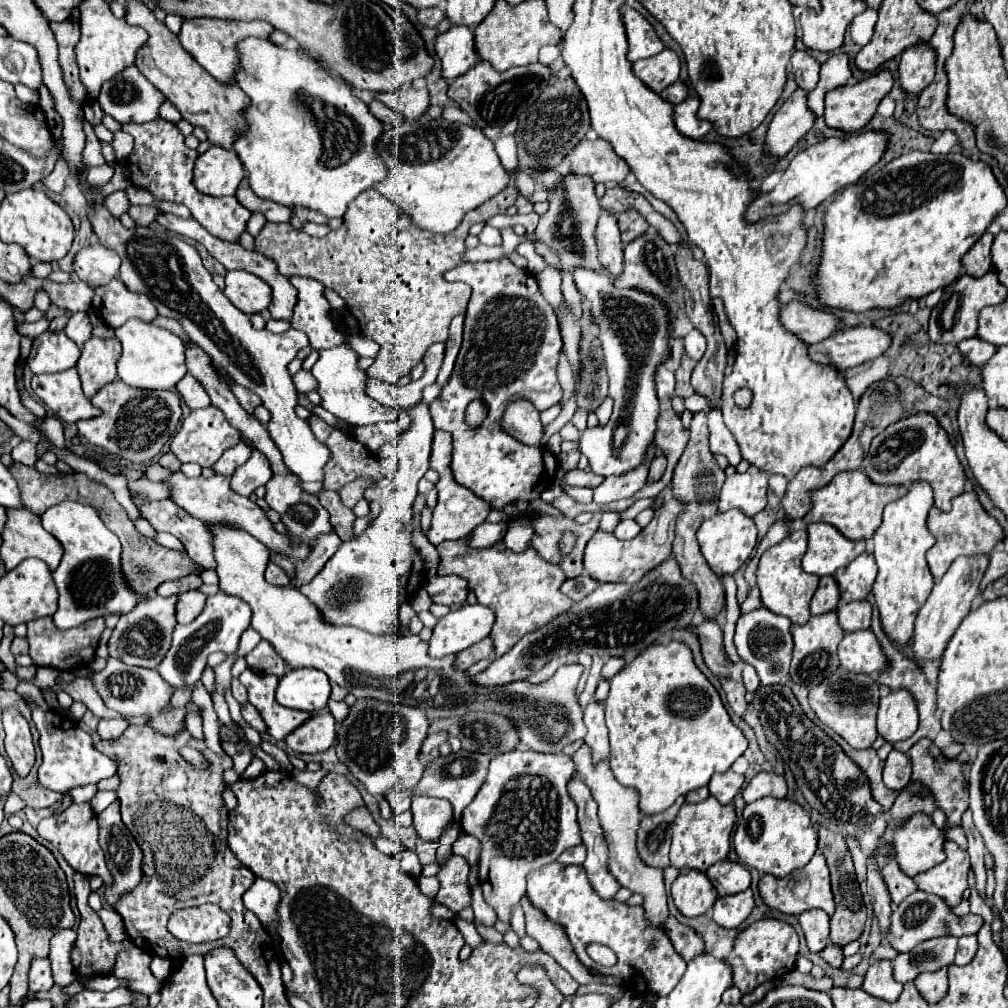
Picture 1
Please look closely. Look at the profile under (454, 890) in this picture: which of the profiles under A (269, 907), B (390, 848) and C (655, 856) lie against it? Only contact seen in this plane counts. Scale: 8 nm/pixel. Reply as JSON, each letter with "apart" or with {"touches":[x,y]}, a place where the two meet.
{"A":"apart","B":"apart","C":"apart"}

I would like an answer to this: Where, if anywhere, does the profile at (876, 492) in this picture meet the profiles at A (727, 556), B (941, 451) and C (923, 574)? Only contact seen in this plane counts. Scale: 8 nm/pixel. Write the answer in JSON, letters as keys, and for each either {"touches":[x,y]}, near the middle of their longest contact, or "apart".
{"A":"apart","B":{"touches":[879,483]},"C":{"touches":[884,508]}}

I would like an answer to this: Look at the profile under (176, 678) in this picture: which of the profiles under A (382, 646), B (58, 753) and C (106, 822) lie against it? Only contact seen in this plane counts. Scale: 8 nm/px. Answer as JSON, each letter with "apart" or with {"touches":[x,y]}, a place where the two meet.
{"A":{"touches":[242,599]},"B":"apart","C":"apart"}

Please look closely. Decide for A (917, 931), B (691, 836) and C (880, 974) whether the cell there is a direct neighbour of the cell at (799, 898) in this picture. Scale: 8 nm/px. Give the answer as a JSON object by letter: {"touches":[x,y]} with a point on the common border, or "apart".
{"A":"apart","B":"apart","C":"apart"}

